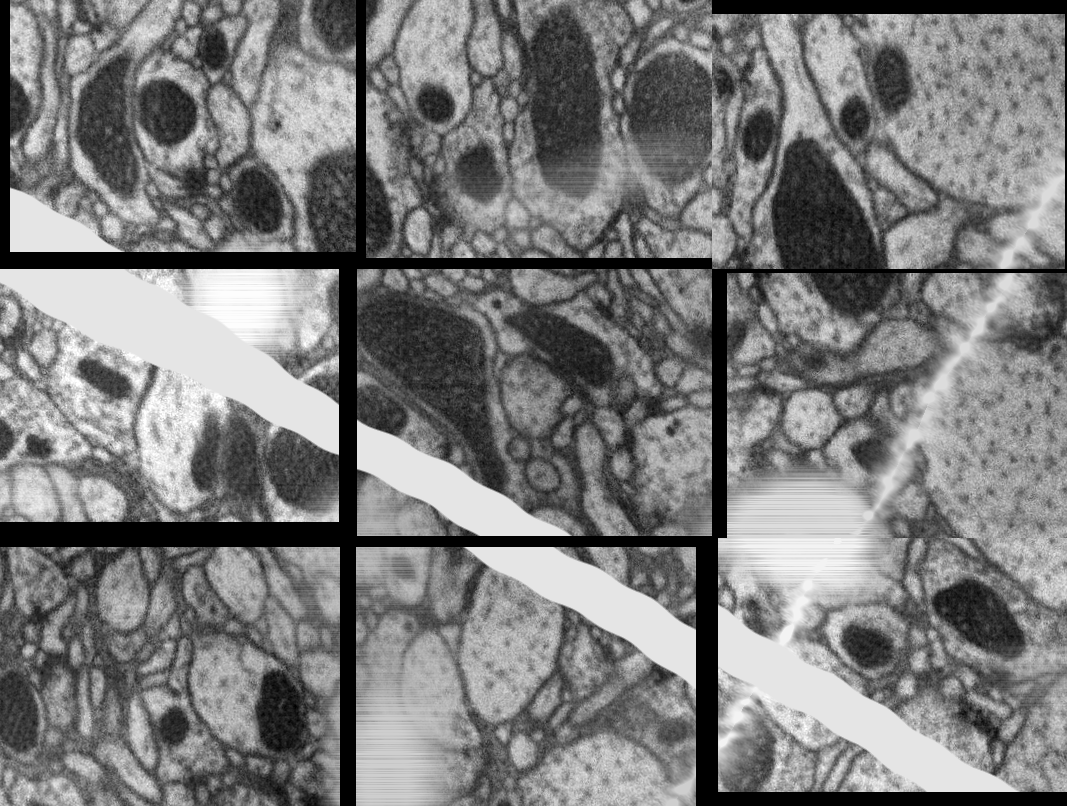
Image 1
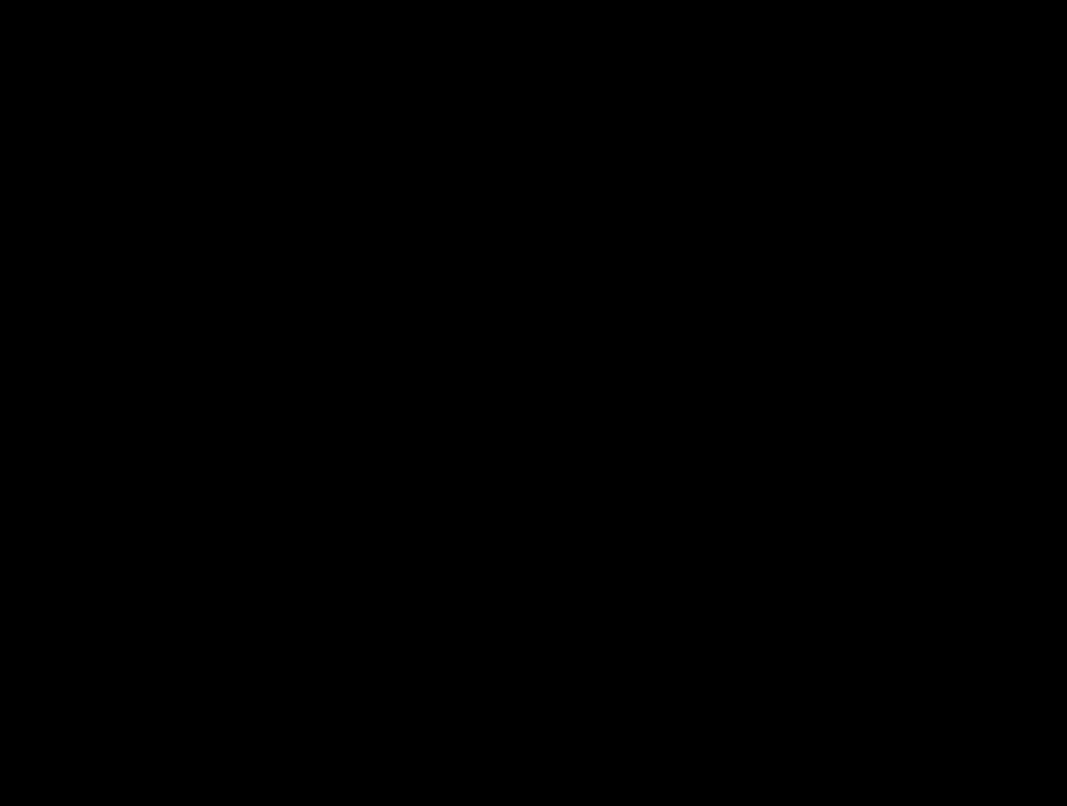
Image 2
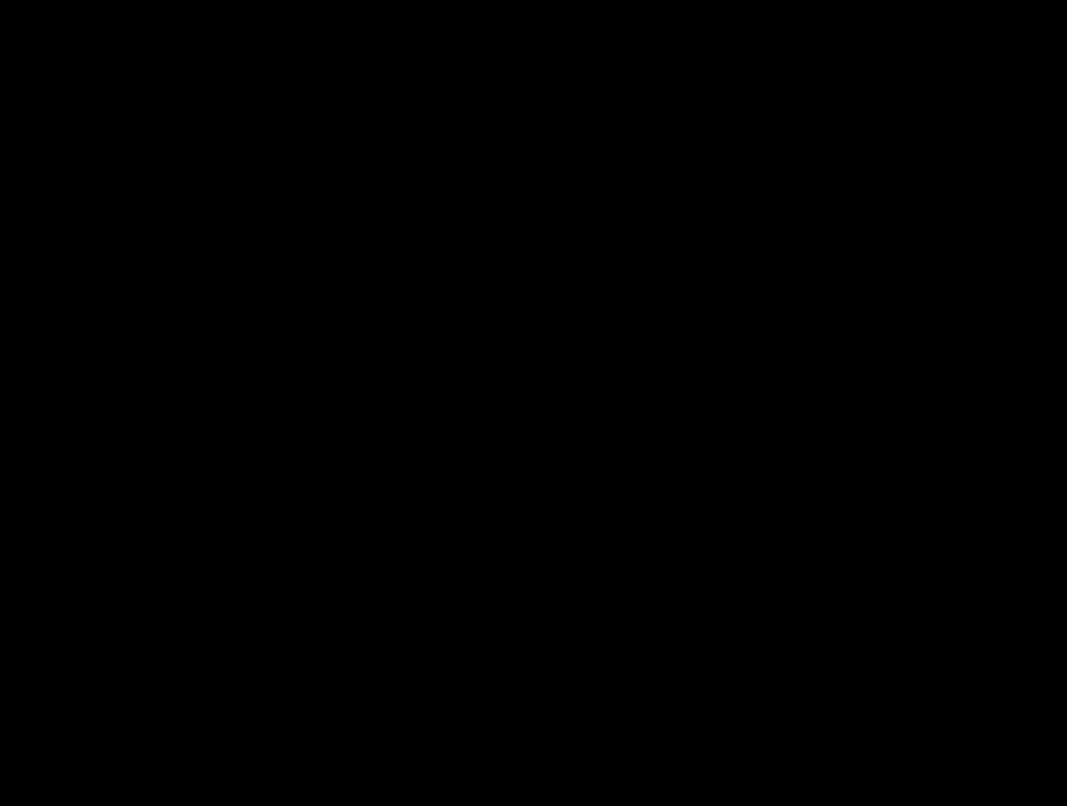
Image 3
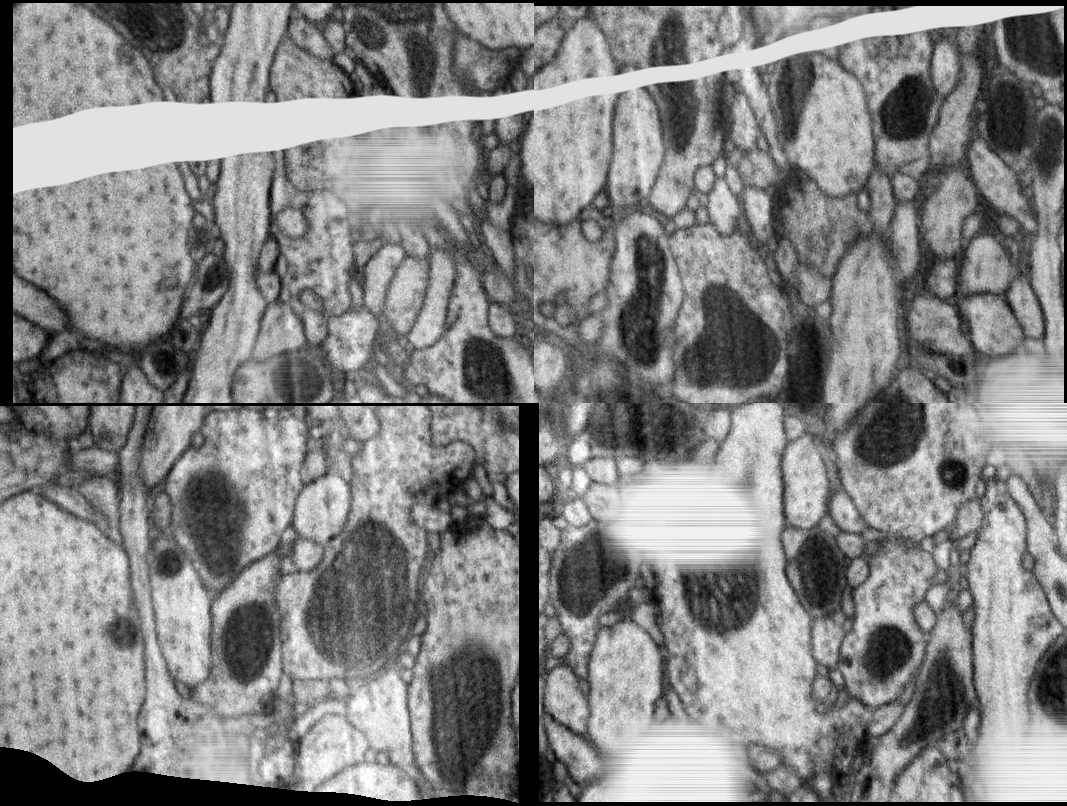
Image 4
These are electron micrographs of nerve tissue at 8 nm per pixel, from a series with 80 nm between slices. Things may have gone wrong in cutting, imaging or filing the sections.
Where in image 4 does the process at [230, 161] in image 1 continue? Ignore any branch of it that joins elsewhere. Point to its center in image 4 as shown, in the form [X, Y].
[825, 634]

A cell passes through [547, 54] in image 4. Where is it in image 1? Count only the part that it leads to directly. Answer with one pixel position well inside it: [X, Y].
[524, 754]

